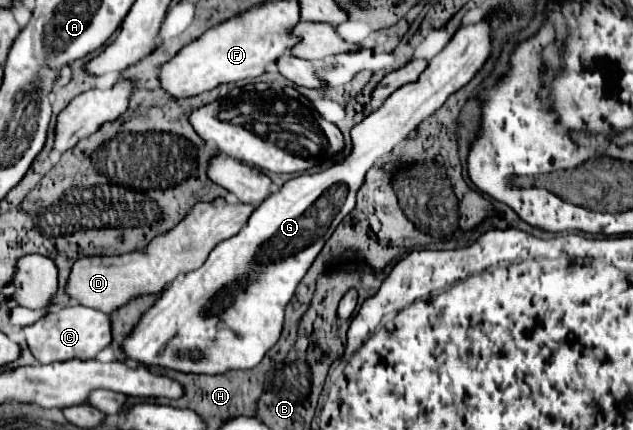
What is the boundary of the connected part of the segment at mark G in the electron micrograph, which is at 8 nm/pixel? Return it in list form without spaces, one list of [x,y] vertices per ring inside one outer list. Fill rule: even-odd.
[[[486,20],[462,26],[446,44],[446,48],[430,60],[430,64],[416,82],[400,86],[386,98],[380,108],[370,112],[360,124],[352,128],[352,148],[342,160],[320,172],[300,174],[288,180],[278,192],[268,196],[254,210],[248,224],[236,236],[218,242],[218,246],[210,252],[210,256],[198,270],[188,272],[182,280],[176,278],[170,288],[164,290],[156,306],[150,308],[140,320],[140,324],[134,328],[134,332],[126,340],[122,340],[126,356],[144,364],[160,364],[164,368],[194,374],[220,374],[226,370],[254,368],[264,358],[264,354],[278,342],[284,322],[284,306],[290,302],[298,282],[322,250],[324,242],[332,236],[336,226],[348,214],[350,208],[344,208],[344,202],[356,200],[356,192],[364,184],[366,172],[382,154],[392,152],[394,146],[398,146],[434,110],[438,110],[452,92],[460,90],[474,78],[474,74],[482,68],[490,54],[488,34],[490,26]]]

